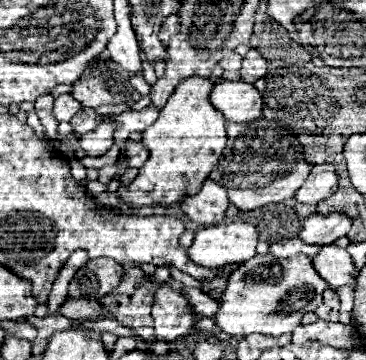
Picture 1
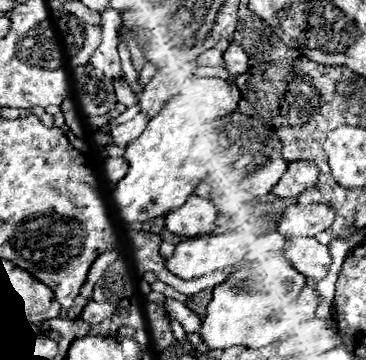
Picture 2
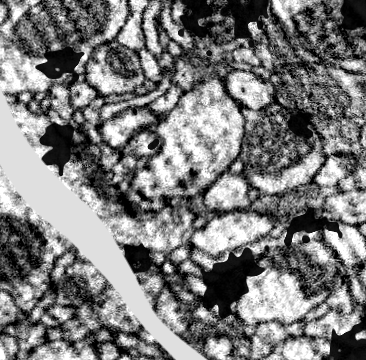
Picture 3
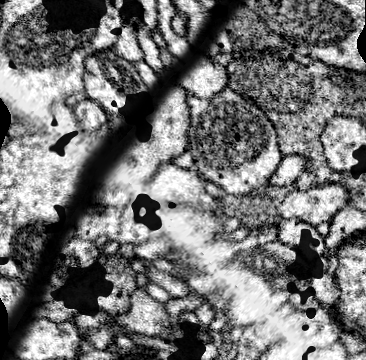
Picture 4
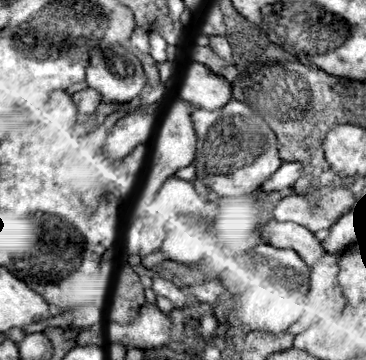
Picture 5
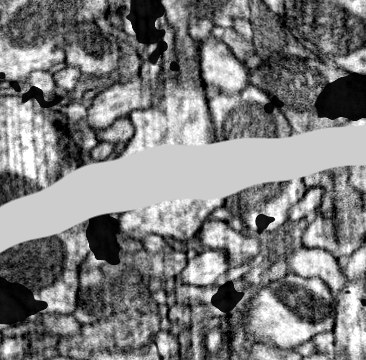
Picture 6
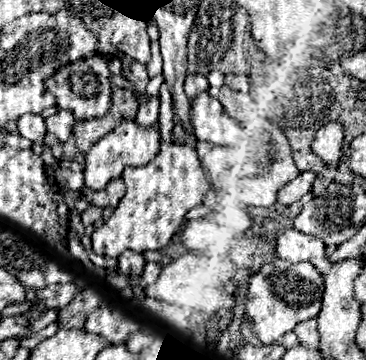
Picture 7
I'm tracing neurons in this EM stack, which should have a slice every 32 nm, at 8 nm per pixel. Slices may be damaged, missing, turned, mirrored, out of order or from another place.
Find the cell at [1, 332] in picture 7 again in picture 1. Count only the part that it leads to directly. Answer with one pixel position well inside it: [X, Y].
[17, 352]

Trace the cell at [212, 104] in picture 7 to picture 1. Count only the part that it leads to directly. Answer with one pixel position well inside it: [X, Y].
[241, 103]

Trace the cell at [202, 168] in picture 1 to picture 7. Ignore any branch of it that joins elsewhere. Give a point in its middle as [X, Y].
[158, 196]

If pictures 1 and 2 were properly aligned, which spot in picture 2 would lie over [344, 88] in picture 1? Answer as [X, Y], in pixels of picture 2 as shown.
[329, 82]

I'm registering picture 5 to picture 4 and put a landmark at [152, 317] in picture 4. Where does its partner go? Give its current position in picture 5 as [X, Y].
[161, 327]

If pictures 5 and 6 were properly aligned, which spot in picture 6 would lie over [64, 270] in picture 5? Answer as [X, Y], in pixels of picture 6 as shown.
[46, 278]

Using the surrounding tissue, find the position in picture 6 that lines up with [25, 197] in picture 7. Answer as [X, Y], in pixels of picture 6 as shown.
[33, 138]

